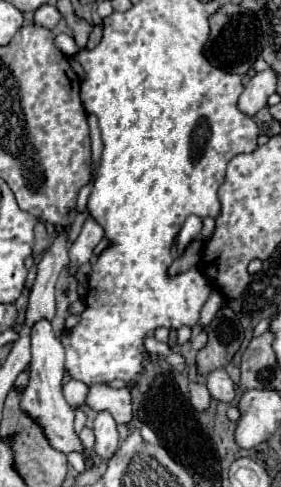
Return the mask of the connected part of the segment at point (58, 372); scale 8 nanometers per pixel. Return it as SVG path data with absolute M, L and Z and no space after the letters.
M39 321L33 325L31 355L33 355L31 365L29 365L31 379L23 393L23 401L21 401L23 411L27 411L43 427L51 447L55 447L57 451L63 451L63 453L79 451L85 457L85 463L91 467L93 459L87 455L87 449L83 447L79 435L73 429L73 409L69 407L69 403L65 401L65 397L61 393L61 379L63 379L63 369L65 369L65 347L61 345L59 337L53 333L49 321Z

